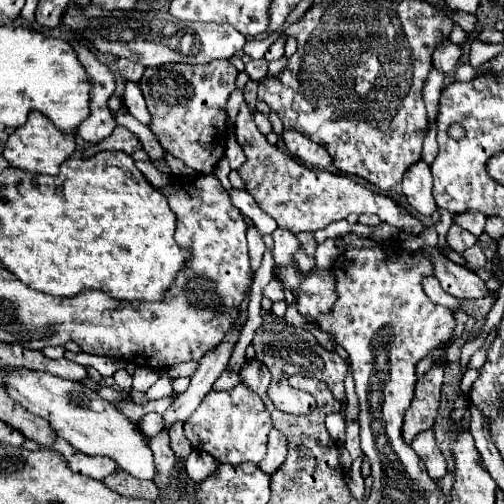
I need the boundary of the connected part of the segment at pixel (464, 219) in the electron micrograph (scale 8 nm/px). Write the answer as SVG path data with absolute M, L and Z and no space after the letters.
M464 211L454 215L452 219L454 225L462 225L466 231L470 231L476 237L484 231L484 221L486 221L486 215L482 215L480 211Z

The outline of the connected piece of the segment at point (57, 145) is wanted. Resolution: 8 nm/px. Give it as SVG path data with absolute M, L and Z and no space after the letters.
M32 111L28 115L28 121L8 137L2 155L12 167L18 167L18 169L24 169L24 171L30 171L30 173L58 175L60 163L66 161L76 147L74 137L76 135L60 135L60 131L56 131L56 127L52 127L52 121L46 115Z

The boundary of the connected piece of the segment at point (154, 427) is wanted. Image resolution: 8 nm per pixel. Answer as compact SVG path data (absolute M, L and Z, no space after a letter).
M149 412L142 418L139 425L145 435L153 437L162 431L164 421L160 414Z

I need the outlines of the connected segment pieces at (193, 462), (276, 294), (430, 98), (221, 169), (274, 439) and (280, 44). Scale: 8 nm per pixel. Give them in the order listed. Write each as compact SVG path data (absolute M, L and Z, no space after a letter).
M192 451L188 455L188 459L184 461L184 467L186 467L186 473L192 481L200 483L204 481L210 473L214 473L218 469L218 461L212 459L208 453L204 451Z
M274 277L274 279L264 287L262 295L268 297L272 303L274 303L274 301L282 301L282 299L284 299L284 287L282 287L282 283L276 281L276 277Z
M432 68L422 90L423 101L427 110L428 121L436 119L439 110L439 99L444 89L445 75Z
M223 155L216 165L217 166L215 167L213 173L218 177L224 189L232 188L232 185L228 179L228 173L231 171L231 168L226 155Z
M272 429L270 437L268 437L268 453L260 461L260 469L272 475L284 463L286 453L288 453L288 449L286 449L286 437L278 429Z
M280 35L280 37L270 45L270 49L266 51L264 59L266 59L266 61L276 61L276 59L280 59L280 57L284 55L284 43L286 43L286 37Z

